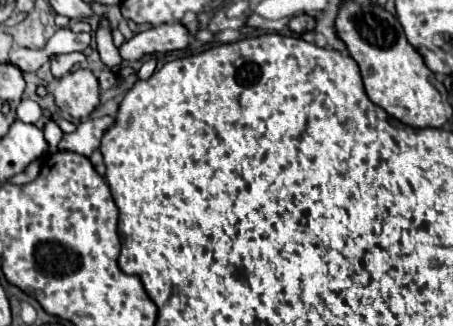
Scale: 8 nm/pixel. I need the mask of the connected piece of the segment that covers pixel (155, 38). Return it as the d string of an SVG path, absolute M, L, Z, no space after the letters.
M164 23L134 35L120 47L120 55L126 61L136 61L148 53L168 53L186 49L190 45L190 31L182 23Z

